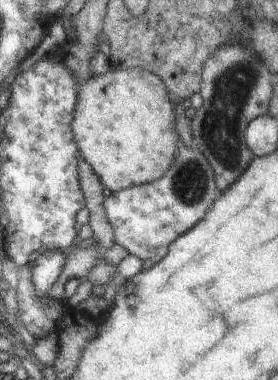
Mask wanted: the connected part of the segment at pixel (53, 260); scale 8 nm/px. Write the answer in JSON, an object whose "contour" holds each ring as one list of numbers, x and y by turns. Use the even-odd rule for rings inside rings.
{"contour":[[56,251,46,253,45,255,40,255,38,260,32,265,34,288,38,295,48,301,56,300,56,298,53,298,52,291,64,264,65,255,65,252]]}

